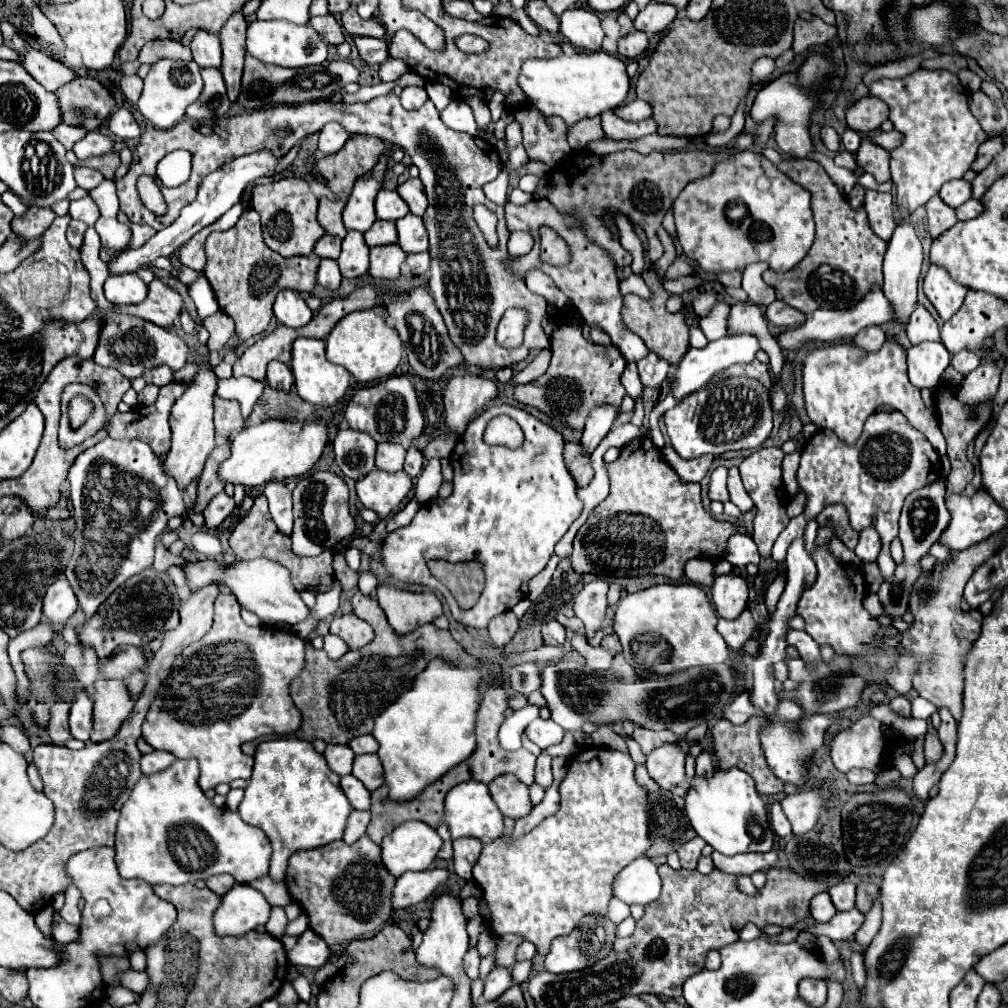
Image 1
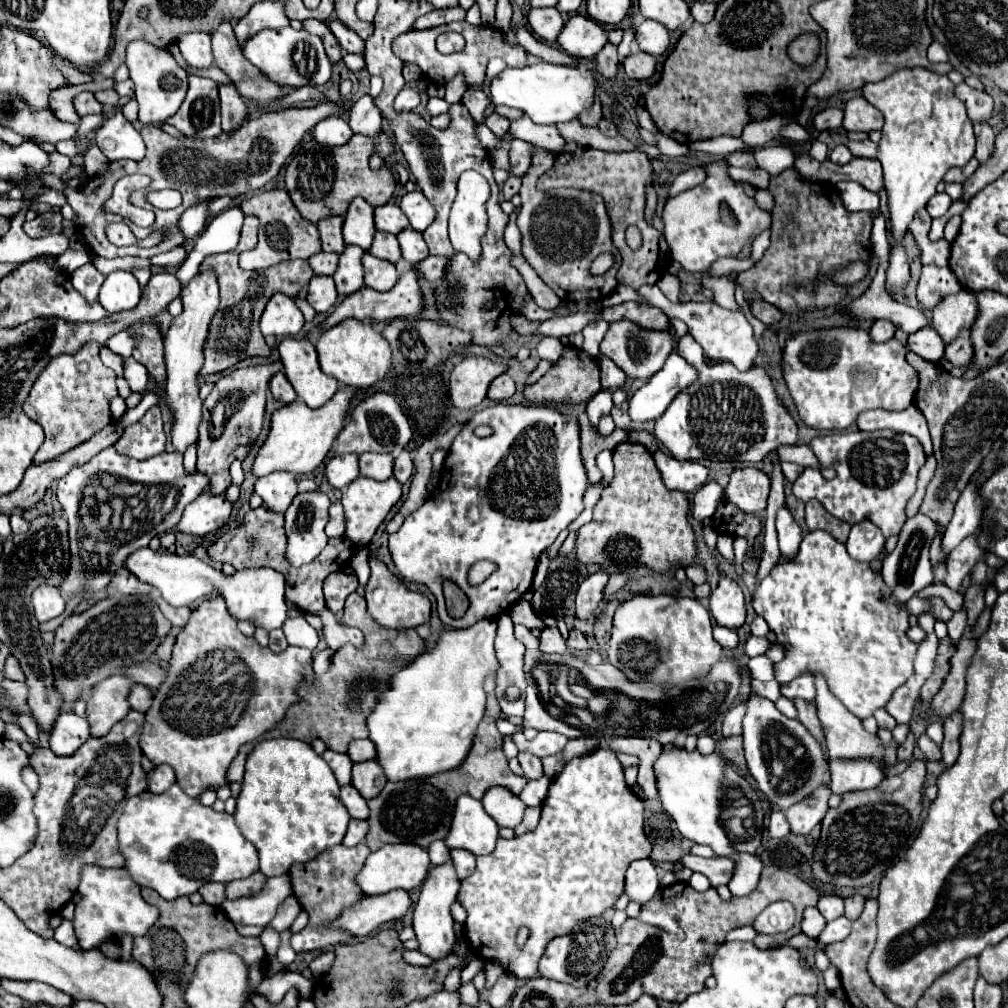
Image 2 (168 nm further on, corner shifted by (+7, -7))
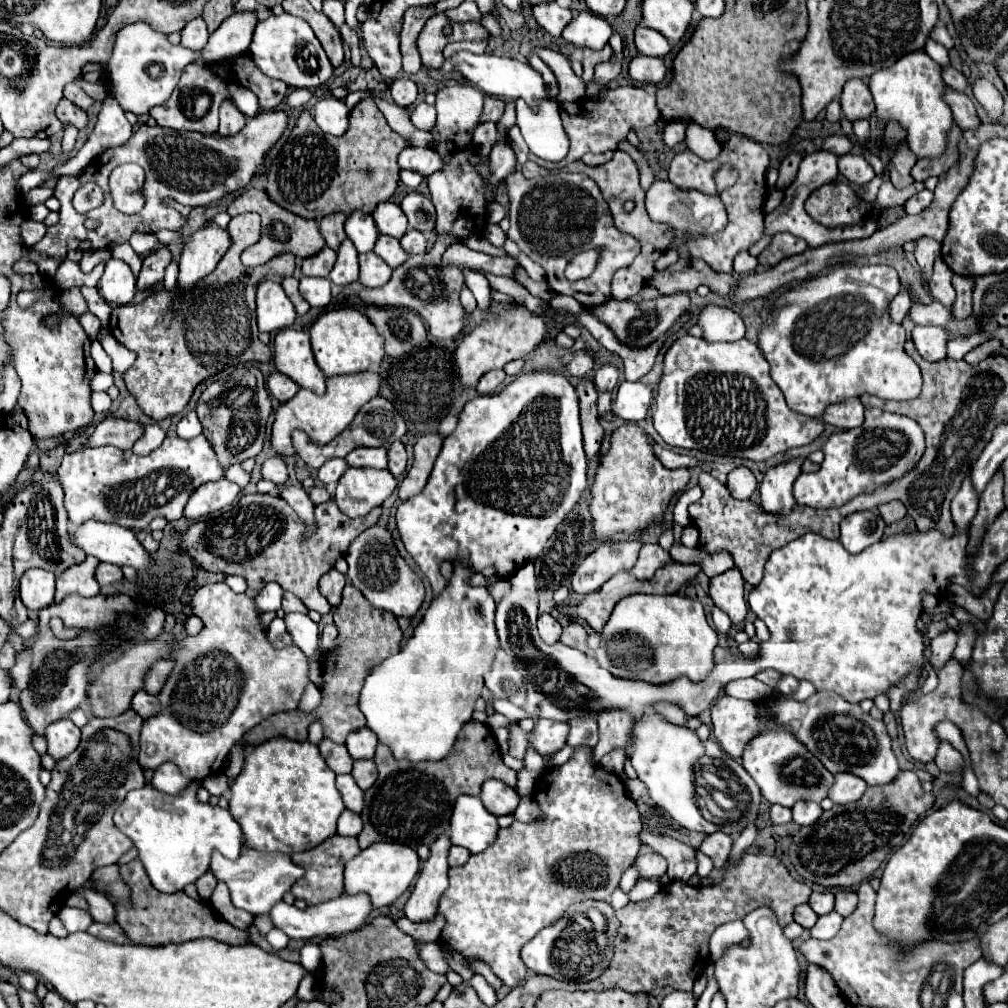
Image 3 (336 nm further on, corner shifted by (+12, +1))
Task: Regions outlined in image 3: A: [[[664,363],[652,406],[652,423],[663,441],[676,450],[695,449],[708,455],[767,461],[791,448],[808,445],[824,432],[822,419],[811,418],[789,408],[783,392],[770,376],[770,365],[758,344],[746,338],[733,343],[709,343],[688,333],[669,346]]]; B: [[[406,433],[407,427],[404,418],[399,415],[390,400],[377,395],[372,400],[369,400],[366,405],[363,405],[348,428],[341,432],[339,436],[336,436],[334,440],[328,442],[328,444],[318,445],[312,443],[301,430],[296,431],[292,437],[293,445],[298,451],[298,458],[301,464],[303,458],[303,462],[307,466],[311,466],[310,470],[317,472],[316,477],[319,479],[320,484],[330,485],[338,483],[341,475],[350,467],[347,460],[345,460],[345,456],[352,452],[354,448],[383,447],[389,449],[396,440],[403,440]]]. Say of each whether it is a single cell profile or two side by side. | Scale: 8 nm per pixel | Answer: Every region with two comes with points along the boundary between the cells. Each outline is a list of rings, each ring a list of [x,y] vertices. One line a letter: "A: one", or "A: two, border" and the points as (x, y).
A: one
B: two, border (344, 458), (340, 456), (331, 457), (317, 471)

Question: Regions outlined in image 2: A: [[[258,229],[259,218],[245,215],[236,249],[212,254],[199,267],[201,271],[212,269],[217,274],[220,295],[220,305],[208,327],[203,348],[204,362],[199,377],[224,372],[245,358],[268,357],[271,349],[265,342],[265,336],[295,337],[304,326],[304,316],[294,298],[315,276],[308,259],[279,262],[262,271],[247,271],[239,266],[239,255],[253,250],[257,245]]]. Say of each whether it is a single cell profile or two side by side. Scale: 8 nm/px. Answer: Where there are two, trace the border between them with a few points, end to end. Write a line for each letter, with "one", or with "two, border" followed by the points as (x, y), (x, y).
A: two, border (293, 298), (285, 293), (277, 292), (267, 301), (258, 322), (259, 330), (264, 337)

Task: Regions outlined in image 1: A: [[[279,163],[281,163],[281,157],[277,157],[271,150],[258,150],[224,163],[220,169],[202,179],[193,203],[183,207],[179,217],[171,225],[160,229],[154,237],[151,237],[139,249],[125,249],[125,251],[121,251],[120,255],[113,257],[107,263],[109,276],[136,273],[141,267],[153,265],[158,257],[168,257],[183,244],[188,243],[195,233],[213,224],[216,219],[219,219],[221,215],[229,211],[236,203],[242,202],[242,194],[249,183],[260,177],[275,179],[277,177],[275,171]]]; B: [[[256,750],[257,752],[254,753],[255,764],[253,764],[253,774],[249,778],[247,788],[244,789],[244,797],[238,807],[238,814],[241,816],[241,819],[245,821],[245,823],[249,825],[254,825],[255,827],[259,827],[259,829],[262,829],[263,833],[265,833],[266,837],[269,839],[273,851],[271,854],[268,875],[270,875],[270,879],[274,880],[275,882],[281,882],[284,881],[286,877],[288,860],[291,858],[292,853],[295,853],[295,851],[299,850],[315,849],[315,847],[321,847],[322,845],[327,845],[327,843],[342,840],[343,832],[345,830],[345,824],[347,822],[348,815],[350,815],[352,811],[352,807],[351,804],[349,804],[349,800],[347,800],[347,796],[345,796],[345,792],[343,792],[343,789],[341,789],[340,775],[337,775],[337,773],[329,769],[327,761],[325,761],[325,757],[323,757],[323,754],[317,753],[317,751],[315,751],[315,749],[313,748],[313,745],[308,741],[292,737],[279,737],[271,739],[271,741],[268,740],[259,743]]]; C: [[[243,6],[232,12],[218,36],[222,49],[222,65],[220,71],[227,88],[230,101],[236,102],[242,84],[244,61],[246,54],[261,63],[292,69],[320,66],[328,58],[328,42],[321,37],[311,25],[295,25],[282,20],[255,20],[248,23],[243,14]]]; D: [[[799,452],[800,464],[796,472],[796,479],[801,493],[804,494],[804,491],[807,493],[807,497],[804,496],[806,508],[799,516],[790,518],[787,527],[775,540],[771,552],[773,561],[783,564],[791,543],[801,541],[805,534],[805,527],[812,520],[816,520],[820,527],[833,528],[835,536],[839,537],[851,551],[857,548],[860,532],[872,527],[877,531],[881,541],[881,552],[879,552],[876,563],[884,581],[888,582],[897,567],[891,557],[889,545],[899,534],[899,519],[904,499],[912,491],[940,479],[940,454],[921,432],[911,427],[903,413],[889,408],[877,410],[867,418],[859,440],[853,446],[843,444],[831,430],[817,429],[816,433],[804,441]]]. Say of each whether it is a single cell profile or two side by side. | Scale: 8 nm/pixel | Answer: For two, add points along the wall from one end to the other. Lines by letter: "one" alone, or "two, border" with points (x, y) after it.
A: one
B: one
C: two, border (249, 23), (245, 32), (245, 48), (247, 53)
D: two, border (816, 519), (828, 505), (838, 502), (846, 511), (848, 523), (859, 532)

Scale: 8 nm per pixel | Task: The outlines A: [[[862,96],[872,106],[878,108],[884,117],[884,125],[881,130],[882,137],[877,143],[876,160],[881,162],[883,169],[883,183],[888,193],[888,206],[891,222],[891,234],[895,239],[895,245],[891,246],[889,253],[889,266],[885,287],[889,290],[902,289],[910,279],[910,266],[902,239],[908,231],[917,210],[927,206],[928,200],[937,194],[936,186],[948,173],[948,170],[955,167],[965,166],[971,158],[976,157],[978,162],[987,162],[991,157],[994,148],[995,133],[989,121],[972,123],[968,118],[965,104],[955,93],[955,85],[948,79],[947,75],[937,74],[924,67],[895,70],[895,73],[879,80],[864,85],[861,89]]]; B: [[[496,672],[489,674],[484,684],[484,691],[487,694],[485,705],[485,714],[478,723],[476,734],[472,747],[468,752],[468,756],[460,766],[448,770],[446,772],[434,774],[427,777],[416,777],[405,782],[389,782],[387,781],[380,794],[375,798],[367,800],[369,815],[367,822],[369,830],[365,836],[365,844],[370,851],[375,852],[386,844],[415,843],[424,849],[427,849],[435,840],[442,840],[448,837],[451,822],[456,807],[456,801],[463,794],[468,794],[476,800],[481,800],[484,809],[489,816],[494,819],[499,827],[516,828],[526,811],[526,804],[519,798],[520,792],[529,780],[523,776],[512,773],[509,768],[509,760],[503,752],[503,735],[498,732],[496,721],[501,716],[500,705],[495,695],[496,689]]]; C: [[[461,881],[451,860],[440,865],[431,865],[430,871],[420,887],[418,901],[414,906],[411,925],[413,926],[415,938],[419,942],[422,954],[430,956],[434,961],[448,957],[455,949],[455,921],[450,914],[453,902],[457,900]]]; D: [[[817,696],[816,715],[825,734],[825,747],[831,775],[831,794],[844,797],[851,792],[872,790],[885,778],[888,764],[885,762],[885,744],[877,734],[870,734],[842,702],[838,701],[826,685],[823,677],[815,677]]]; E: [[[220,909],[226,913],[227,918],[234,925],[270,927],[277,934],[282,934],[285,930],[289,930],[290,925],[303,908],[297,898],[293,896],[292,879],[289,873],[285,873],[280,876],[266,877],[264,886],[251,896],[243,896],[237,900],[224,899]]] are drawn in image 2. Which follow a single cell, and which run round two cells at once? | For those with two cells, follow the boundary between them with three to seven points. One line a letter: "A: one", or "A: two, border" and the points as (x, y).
A: two, border (973, 123), (972, 131), (975, 139), (974, 156)
B: two, border (518, 795), (514, 794), (507, 787), (492, 786), (481, 799)
C: one
D: two, border (829, 761), (832, 759), (872, 758), (884, 773)
E: two, border (292, 895), (277, 908), (276, 913), (268, 924), (269, 926)

